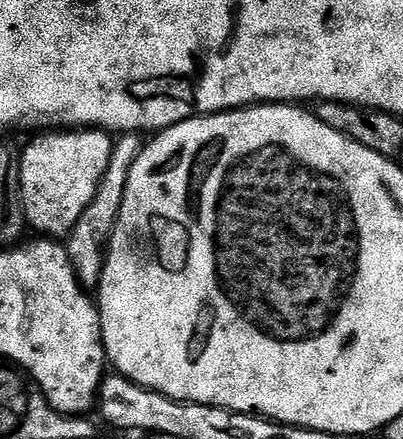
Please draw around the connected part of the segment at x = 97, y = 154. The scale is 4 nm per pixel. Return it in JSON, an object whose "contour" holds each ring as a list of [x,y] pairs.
{"contour":[[[99,128],[44,132],[20,156],[24,220],[48,240],[67,239],[95,198],[110,164],[114,138]]]}

